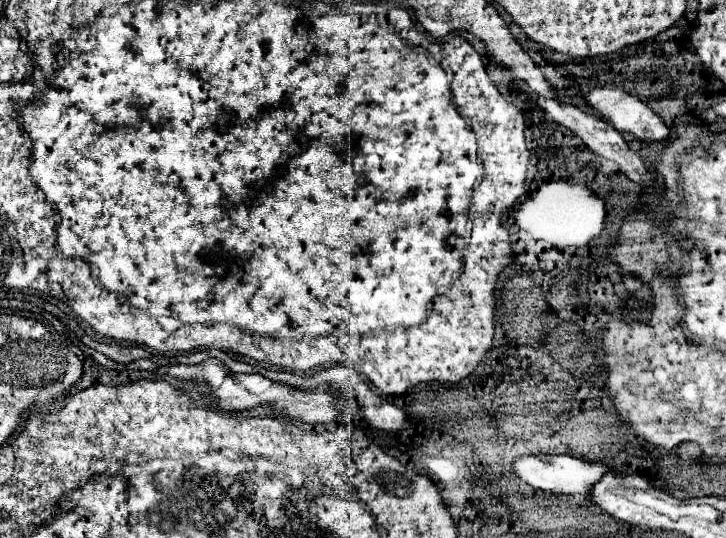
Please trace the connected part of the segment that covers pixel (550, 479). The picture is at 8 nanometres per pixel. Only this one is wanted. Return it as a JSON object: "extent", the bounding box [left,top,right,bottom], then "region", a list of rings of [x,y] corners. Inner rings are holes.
{"extent":[514,455,610,501],"region":[[[534,455],[534,457],[526,457],[526,459],[518,459],[514,461],[514,471],[516,475],[526,481],[528,485],[536,487],[536,489],[544,489],[550,493],[564,493],[564,495],[580,495],[582,499],[588,501],[590,497],[590,489],[608,473],[610,467],[602,465],[602,463],[590,463],[590,461],[582,461],[576,459],[572,455]]]}

